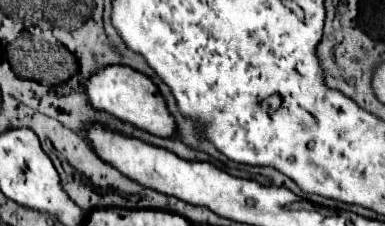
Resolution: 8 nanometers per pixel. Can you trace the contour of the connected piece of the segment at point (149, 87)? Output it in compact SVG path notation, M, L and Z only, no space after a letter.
M108 66L96 72L88 80L86 92L92 106L98 110L106 110L124 122L130 122L142 130L148 130L154 136L162 136L162 138L176 136L176 120L168 112L166 100L160 96L156 84L146 74L130 66Z

